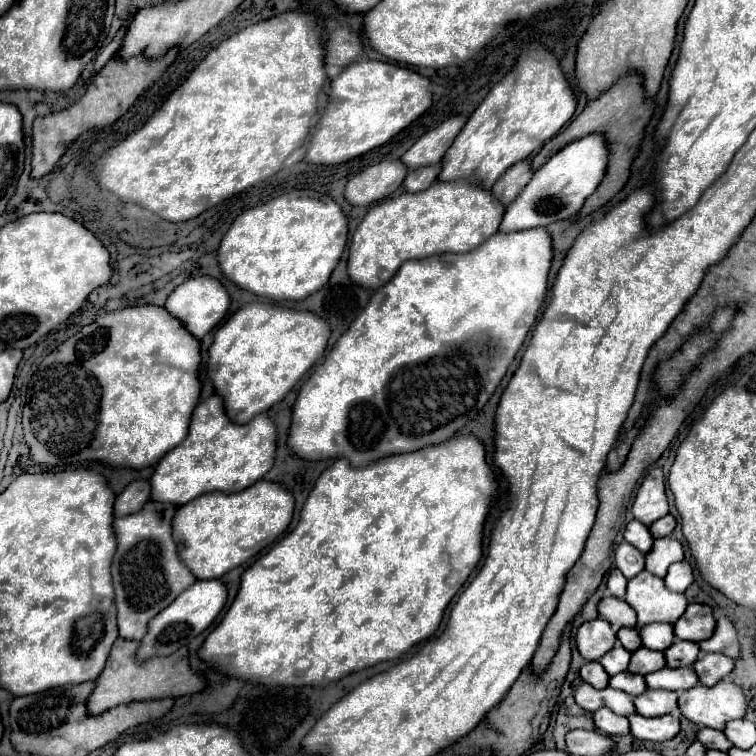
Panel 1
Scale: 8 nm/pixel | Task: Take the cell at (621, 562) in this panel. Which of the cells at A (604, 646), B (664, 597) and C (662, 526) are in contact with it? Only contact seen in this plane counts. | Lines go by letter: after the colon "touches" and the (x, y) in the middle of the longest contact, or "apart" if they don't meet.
A: apart
B: touches (636, 574)
C: apart

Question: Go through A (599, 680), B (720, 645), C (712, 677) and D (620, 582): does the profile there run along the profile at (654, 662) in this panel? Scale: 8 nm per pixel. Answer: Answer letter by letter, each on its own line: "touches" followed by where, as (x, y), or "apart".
A: apart
B: apart
C: apart
D: apart

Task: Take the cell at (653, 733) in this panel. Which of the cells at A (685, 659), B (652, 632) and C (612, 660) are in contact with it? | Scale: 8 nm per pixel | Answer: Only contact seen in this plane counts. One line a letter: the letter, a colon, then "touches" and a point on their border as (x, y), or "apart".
A: apart
B: apart
C: apart

